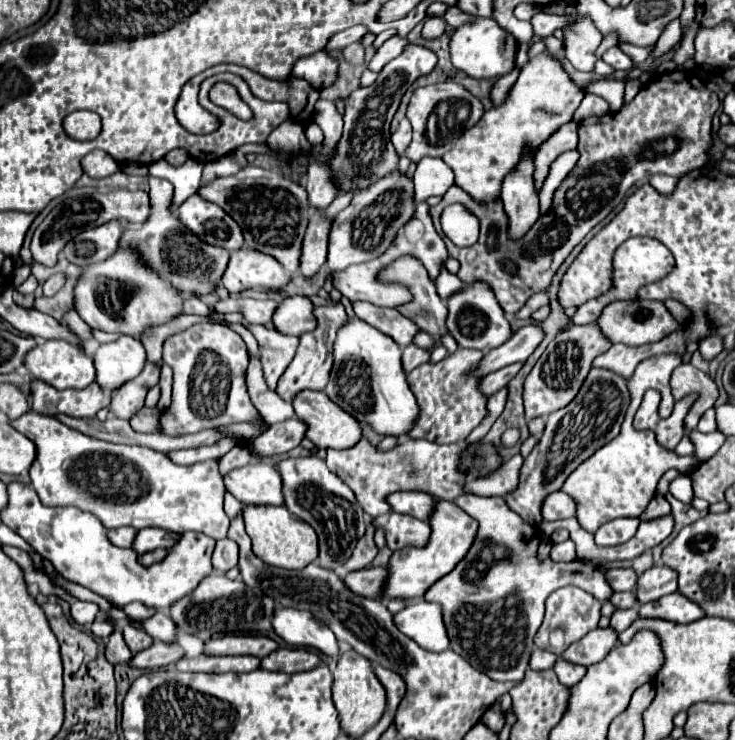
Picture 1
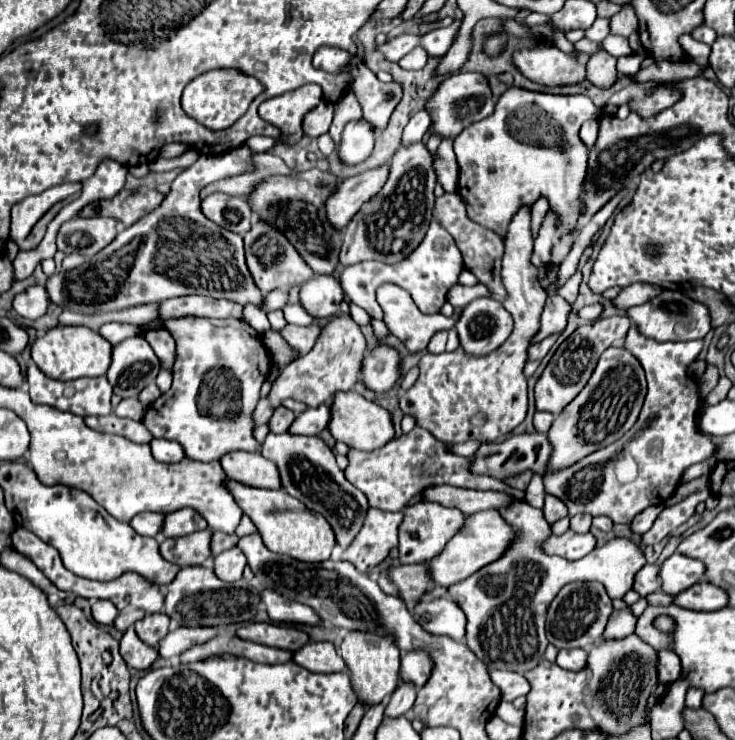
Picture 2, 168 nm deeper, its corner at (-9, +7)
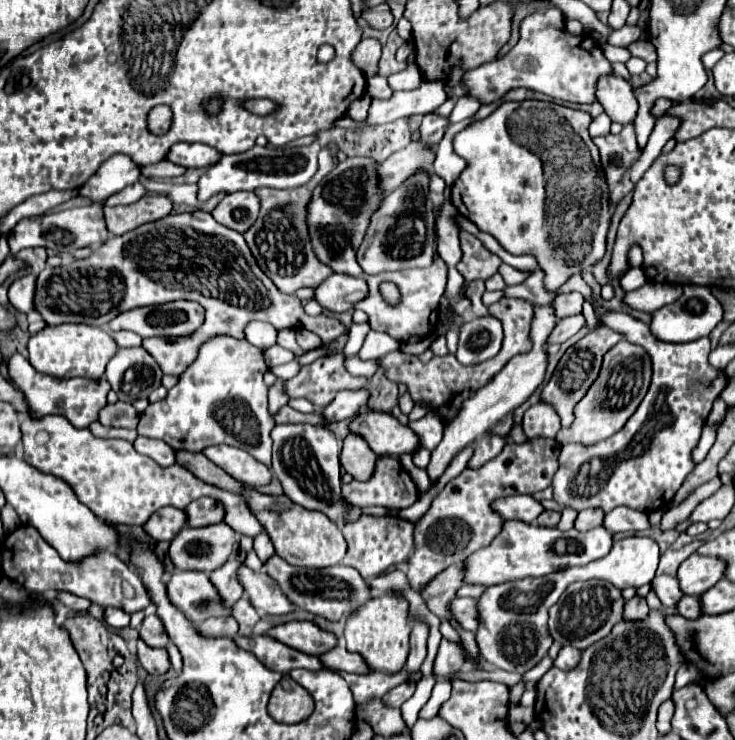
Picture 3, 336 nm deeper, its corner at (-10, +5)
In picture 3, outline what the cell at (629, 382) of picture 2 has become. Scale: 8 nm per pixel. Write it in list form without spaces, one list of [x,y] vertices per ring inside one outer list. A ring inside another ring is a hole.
[[[627,340],[615,344],[605,354],[599,378],[591,386],[589,394],[575,406],[575,422],[569,428],[561,428],[557,434],[559,444],[567,442],[581,442],[591,444],[609,438],[615,434],[623,424],[631,418],[635,408],[641,404],[643,396],[647,394],[651,382],[651,358],[639,344],[631,344]]]

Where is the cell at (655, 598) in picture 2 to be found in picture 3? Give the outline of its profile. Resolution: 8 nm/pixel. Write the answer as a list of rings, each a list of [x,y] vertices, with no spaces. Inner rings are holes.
[[[683,596],[679,606],[677,606],[679,614],[685,616],[685,618],[699,618],[703,616],[703,610],[701,610],[701,602],[697,596]]]

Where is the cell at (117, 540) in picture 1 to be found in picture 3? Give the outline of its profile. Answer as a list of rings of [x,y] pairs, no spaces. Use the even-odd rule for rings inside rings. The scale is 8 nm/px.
[[[167,506],[163,510],[157,510],[153,518],[145,524],[145,530],[155,538],[155,540],[173,540],[175,534],[185,526],[187,514],[185,510],[177,510],[173,506]]]

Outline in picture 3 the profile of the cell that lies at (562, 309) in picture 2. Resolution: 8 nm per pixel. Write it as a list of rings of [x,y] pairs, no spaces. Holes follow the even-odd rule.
[[[567,292],[555,298],[555,314],[559,314],[559,318],[567,314],[579,314],[581,306],[583,306],[583,296],[579,292]]]

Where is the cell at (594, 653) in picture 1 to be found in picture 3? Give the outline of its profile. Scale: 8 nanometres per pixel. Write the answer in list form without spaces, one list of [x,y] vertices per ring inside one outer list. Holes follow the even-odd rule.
[[[635,596],[627,602],[625,606],[625,618],[631,618],[631,620],[639,620],[639,618],[645,618],[649,614],[649,606],[647,606],[647,600],[641,598],[641,596]]]

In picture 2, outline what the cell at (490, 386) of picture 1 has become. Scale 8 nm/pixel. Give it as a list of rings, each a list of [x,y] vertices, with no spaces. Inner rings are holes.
[[[550,336],[550,338],[546,338],[546,340],[538,342],[538,344],[532,344],[532,346],[528,348],[528,360],[530,360],[530,362],[532,362],[532,360],[542,360],[542,358],[548,354],[550,346],[556,342],[556,338],[558,338],[558,336]]]

